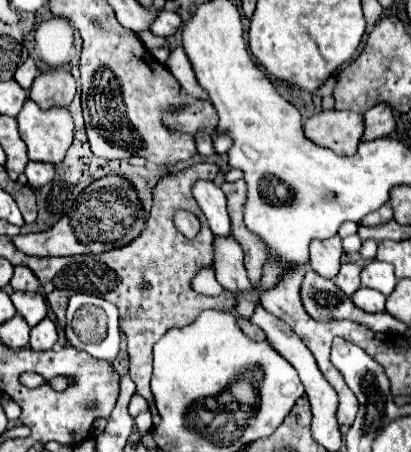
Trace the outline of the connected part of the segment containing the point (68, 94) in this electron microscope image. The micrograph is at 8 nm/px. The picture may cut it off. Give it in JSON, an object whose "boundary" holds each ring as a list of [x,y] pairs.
{"boundary":[[[46,71],[36,77],[36,81],[30,87],[30,99],[40,109],[52,109],[52,107],[68,107],[74,99],[74,77],[68,71]]]}

